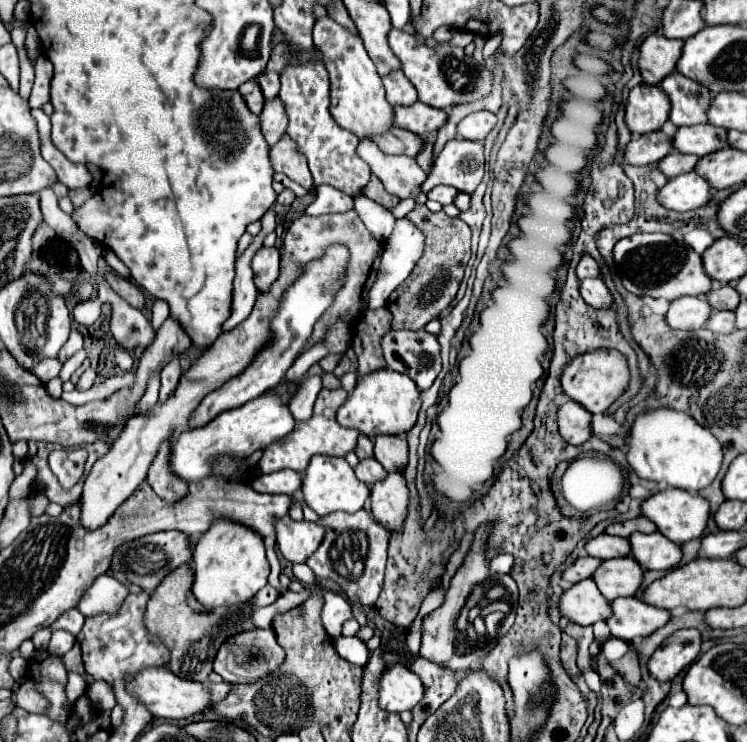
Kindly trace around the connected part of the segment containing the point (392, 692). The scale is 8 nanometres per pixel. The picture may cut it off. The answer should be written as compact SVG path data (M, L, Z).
M391 663L377 681L377 695L383 711L401 713L423 699L423 683L405 663Z

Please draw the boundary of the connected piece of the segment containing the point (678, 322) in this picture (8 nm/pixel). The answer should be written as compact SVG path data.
M681 297L669 305L667 323L671 329L701 329L711 313L705 297Z

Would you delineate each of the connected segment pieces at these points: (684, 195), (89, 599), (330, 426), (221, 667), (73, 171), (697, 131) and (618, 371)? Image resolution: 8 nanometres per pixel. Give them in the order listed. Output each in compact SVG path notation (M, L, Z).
M695 171L683 173L669 179L657 193L659 203L671 211L691 211L705 205L709 195L709 185L705 179L695 175Z
M103 573L87 589L87 595L83 595L83 603L79 603L77 609L85 617L91 617L95 613L115 613L119 609L119 603L127 595L129 595L129 583L121 583L113 575Z
M321 389L315 407L313 407L313 415L307 421L295 421L295 427L289 435L273 441L269 447L263 449L263 457L259 461L259 469L261 473L273 473L273 471L281 471L281 469L293 469L303 473L309 459L317 453L321 455L331 455L331 457L345 457L345 453L353 451L357 445L357 429L349 429L349 427L341 427L335 419L335 411L339 409L339 405L343 403L343 399L347 399L347 391L343 389Z
M255 629L255 631L241 631L229 637L217 651L213 661L213 671L223 677L227 683L253 683L273 669L277 669L285 659L285 651L277 645L275 633L271 629Z
M33 109L33 117L37 119L39 125L39 135L41 135L41 153L45 161L55 169L57 179L67 187L67 189L81 189L89 187L91 183L91 173L83 163L71 163L49 139L49 115L45 115L43 109Z
M709 123L679 127L671 143L679 153L691 153L691 155L703 157L717 149L727 147L727 131L713 127Z
M597 349L593 353L583 353L571 359L561 373L561 387L567 397L583 405L589 413L603 413L627 387L629 381L629 369L615 349Z

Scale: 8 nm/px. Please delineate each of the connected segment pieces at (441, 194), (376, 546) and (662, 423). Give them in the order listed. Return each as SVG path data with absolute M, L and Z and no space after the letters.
M437 185L433 187L429 193L427 193L427 199L433 199L433 201L439 201L441 205L449 205L453 203L453 197L457 195L455 187L447 187L447 185Z
M359 509L357 513L331 513L321 517L319 525L325 529L325 537L305 563L313 569L319 581L329 579L337 583L351 603L359 601L363 607L375 605L383 585L383 571L387 561L387 527L383 527L367 509Z
M671 407L641 411L629 429L627 447L627 463L637 477L667 481L669 487L679 487L691 493L711 485L723 461L723 449L715 435L707 427L701 427L689 413Z

